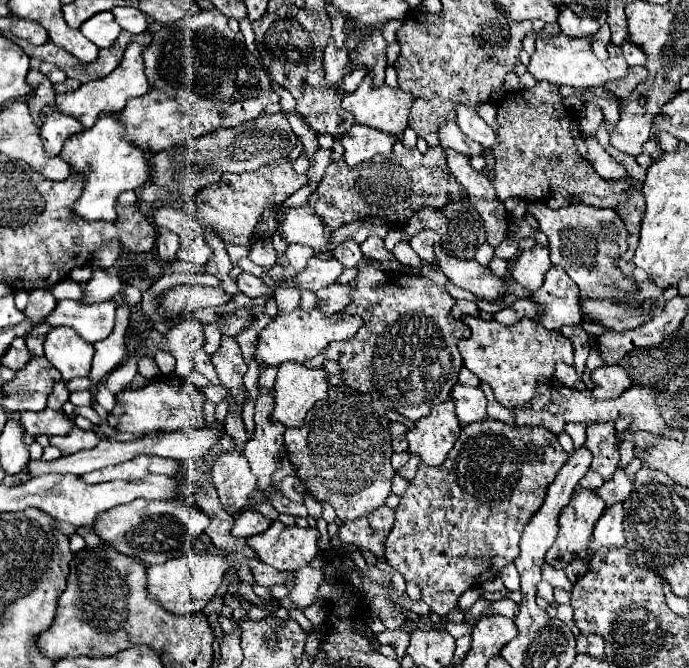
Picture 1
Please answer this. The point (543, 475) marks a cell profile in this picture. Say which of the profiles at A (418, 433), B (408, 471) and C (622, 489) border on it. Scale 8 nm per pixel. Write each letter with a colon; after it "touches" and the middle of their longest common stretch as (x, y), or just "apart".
A: touches (447, 454)
B: touches (416, 471)
C: apart

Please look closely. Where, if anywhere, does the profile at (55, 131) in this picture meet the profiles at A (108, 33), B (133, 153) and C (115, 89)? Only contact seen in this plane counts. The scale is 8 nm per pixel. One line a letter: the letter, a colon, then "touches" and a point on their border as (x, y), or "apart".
A: apart
B: touches (69, 138)
C: touches (72, 116)

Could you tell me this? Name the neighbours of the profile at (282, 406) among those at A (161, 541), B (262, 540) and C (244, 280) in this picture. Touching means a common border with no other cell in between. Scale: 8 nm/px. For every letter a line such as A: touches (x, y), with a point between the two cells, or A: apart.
A: apart
B: apart
C: apart

